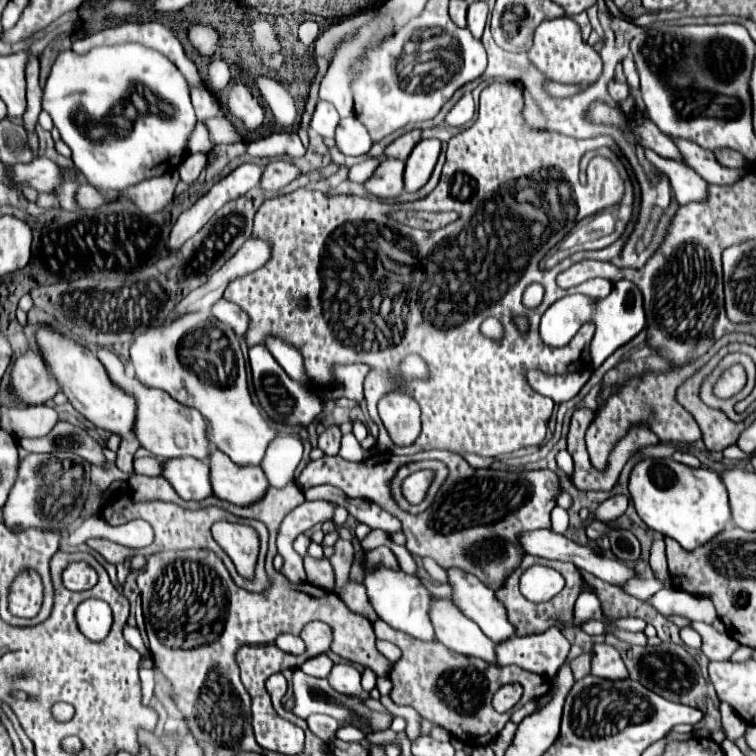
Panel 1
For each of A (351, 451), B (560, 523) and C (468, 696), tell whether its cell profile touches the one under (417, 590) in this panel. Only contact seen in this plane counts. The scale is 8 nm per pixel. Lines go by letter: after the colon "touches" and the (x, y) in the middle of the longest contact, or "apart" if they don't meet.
A: apart
B: apart
C: touches (404, 632)

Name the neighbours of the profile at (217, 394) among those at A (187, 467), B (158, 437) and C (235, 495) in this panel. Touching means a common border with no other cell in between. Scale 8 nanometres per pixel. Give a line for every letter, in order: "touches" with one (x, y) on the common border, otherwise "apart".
A: apart
B: touches (181, 404)
C: touches (231, 458)

